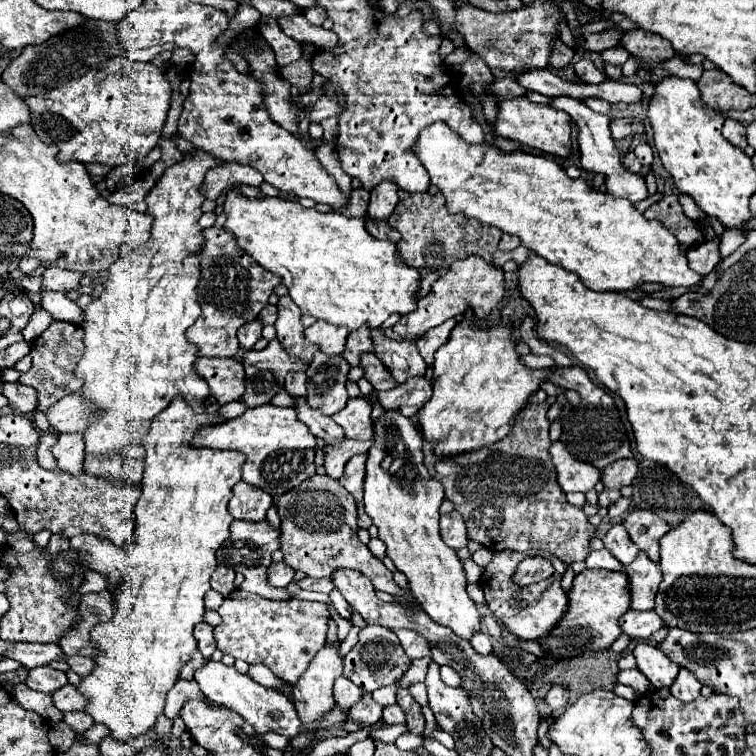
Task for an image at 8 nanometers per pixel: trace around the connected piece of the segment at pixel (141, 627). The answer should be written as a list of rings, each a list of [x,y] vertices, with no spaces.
[[[175,397],[171,405],[153,419],[145,437],[143,447],[147,455],[141,481],[143,491],[137,503],[137,525],[127,545],[133,573],[131,579],[123,581],[113,595],[113,619],[95,625],[91,631],[91,641],[97,649],[101,649],[101,653],[95,657],[97,667],[93,673],[83,677],[77,687],[79,693],[89,699],[85,711],[95,719],[95,723],[107,725],[111,737],[119,741],[129,741],[131,737],[153,729],[155,719],[163,713],[167,691],[179,679],[181,657],[197,651],[193,627],[201,623],[205,615],[203,595],[211,589],[209,579],[217,569],[215,553],[229,539],[233,515],[227,511],[227,505],[235,483],[241,479],[241,465],[245,463],[245,455],[239,451],[203,451],[193,447],[195,433],[199,433],[203,425],[217,423],[225,423],[219,413],[195,413],[183,397]]]

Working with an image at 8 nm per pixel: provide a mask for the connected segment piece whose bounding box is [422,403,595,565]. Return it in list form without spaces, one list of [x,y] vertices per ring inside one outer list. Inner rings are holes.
[[[527,403],[515,417],[509,435],[495,445],[459,453],[453,457],[435,457],[434,446],[424,441],[422,452],[425,467],[431,477],[443,483],[445,497],[465,517],[469,539],[479,541],[491,551],[547,551],[557,555],[567,565],[583,561],[589,553],[589,541],[595,537],[595,527],[589,523],[581,507],[573,507],[557,483],[557,471],[549,455],[549,421],[543,403]],[[451,461],[449,471],[441,471],[441,463]],[[507,489],[523,489],[523,497]]]

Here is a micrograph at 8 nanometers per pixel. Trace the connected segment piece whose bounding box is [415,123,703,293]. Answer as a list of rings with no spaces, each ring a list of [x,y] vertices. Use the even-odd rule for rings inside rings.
[[[433,123],[429,129],[423,129],[417,145],[415,145],[415,151],[423,163],[423,167],[427,169],[429,177],[431,177],[431,183],[439,187],[439,191],[445,195],[447,199],[447,207],[449,211],[453,213],[465,213],[467,217],[473,217],[485,225],[493,225],[493,227],[499,227],[503,233],[509,233],[509,235],[517,235],[521,239],[521,243],[531,249],[533,253],[541,255],[543,259],[547,259],[549,263],[553,265],[559,265],[563,269],[569,269],[573,273],[577,273],[581,277],[581,281],[585,283],[585,287],[593,289],[593,291],[613,291],[613,293],[627,293],[627,291],[637,291],[641,289],[643,283],[661,283],[663,287],[695,287],[703,281],[703,277],[695,271],[691,271],[687,267],[687,257],[681,253],[679,249],[679,241],[675,239],[673,233],[669,233],[661,223],[657,221],[649,221],[645,219],[633,203],[629,203],[629,199],[621,199],[621,197],[611,197],[609,193],[603,193],[603,191],[597,191],[593,187],[589,187],[583,179],[571,179],[555,161],[547,159],[547,157],[541,157],[541,155],[531,155],[531,153],[525,153],[525,151],[517,151],[517,153],[501,153],[499,149],[495,149],[489,141],[481,143],[481,145],[471,145],[471,143],[465,143],[461,137],[457,137],[457,133],[453,133],[445,123]]]

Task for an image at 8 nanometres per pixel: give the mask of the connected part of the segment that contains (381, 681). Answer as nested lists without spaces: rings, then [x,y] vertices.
[[[381,625],[363,627],[359,631],[357,645],[347,653],[343,663],[345,663],[343,673],[367,693],[371,693],[371,691],[375,691],[379,687],[397,683],[403,677],[403,673],[411,667],[411,659],[401,649],[401,643],[397,641],[397,635],[391,629],[381,627]]]

